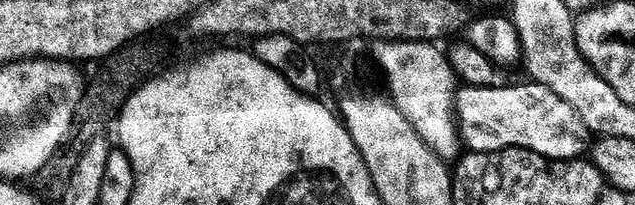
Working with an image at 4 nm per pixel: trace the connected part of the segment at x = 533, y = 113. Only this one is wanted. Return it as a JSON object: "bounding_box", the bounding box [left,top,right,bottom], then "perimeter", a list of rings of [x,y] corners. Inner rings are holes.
{"bounding_box":[470,82,588,162],"perimeter":[[[533,82],[525,83],[518,84],[515,88],[474,87],[474,96],[470,96],[470,108],[474,108],[474,120],[470,120],[470,124],[474,124],[474,132],[478,132],[478,124],[482,124],[482,132],[486,132],[486,128],[494,132],[498,124],[506,124],[506,144],[530,144],[530,154],[543,161],[552,162],[555,156],[569,156],[571,160],[585,157],[588,152],[588,131],[574,109],[544,86]],[[550,144],[554,144],[554,152],[546,152]]]}

